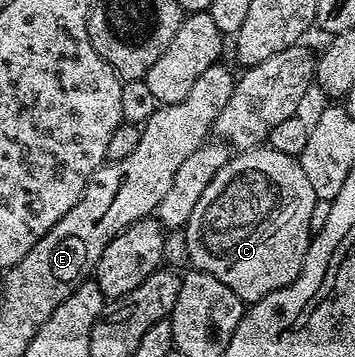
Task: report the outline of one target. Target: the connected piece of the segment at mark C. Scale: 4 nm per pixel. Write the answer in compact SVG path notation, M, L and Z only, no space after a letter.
M271 147L246 149L229 156L228 162L222 167L222 171L218 171L218 175L214 175L214 179L210 179L206 191L202 191L202 199L198 199L198 204L194 206L194 215L190 215L188 224L183 229L186 235L187 250L189 251L188 260L191 268L214 275L214 279L226 283L226 287L230 287L230 291L234 291L234 295L238 295L238 299L242 302L261 301L266 295L270 295L274 291L294 283L294 279L298 279L308 254L308 244L312 242L314 236L310 231L310 214L314 211L316 203L314 187L310 187L310 182L306 180L306 171L302 171L297 158L282 155L282 151L274 151Z

